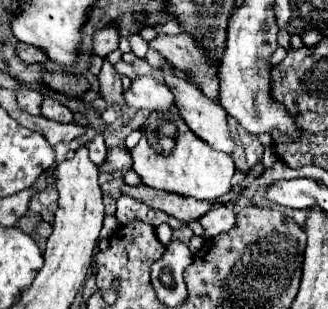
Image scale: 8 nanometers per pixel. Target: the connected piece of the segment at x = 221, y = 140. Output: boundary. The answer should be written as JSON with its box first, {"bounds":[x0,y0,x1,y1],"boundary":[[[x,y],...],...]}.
{"bounds":[158,62,234,154],"boundary":[[[166,62],[166,64],[162,64],[158,70],[160,70],[160,74],[162,74],[164,84],[166,84],[166,86],[170,88],[170,92],[174,94],[174,106],[178,108],[180,116],[184,118],[184,122],[192,128],[192,132],[194,132],[196,136],[200,136],[202,140],[206,140],[212,148],[232,154],[234,142],[232,142],[232,138],[230,138],[230,134],[228,134],[226,110],[224,110],[218,102],[206,98],[206,96],[202,94],[202,90],[200,90],[196,84],[190,84],[190,82],[186,82],[186,80],[178,78],[178,76],[176,76],[176,68],[174,68],[172,64]]]}

